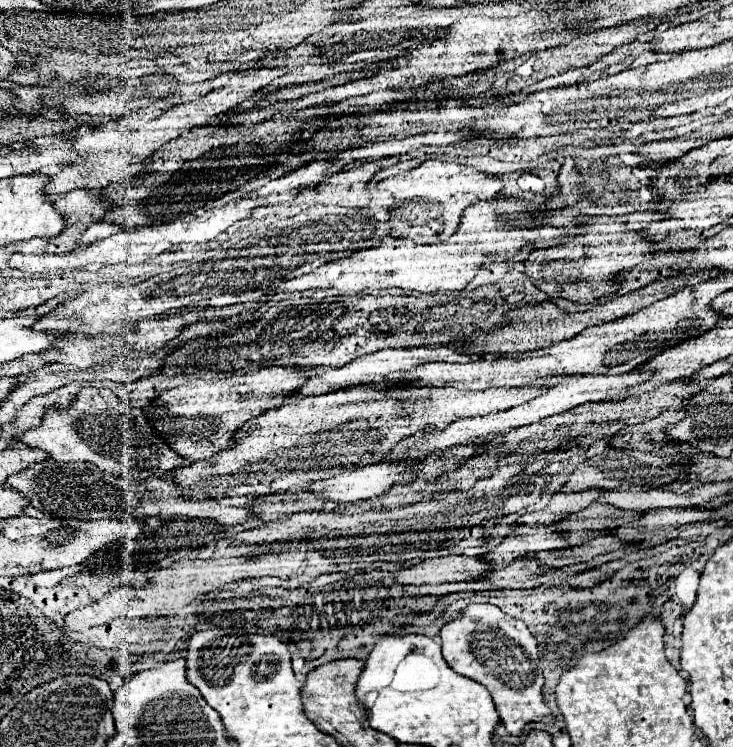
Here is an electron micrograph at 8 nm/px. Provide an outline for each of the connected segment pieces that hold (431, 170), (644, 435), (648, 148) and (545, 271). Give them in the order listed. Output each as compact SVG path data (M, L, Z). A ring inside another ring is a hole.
M430 159L406 173L400 173L398 177L390 177L390 179L380 181L376 185L376 189L390 191L400 203L406 205L406 211L400 211L396 207L392 209L392 215L398 215L398 217L392 217L388 221L390 227L392 229L412 227L418 233L418 229L422 225L434 225L434 223L456 227L460 223L462 211L468 205L472 205L478 199L492 199L502 187L500 187L500 181L494 179L492 175L480 173L480 171L464 167L464 165Z
M664 411L650 421L624 425L616 435L610 437L610 445L617 449L656 451L668 441L664 427L668 423L678 423L680 419L684 419L684 411Z
M694 133L686 137L674 137L674 139L660 139L660 141L650 141L640 147L640 157L650 159L654 163L658 161L672 161L678 159L680 155L688 153L694 147L704 145L708 139L706 137L694 137Z
M646 211L617 217L578 216L574 219L578 220L578 226L586 232L570 237L570 243L538 249L536 261L524 261L524 273L532 279L532 283L540 291L550 295L552 299L566 297L572 299L574 303L590 303L618 289L618 285L610 281L612 275L636 267L642 259L646 259L654 251L652 237L636 235L636 231L646 227L648 222L662 220L663 214Z

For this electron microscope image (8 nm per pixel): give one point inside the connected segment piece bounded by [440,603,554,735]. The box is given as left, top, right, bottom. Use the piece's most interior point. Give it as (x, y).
(483, 643)

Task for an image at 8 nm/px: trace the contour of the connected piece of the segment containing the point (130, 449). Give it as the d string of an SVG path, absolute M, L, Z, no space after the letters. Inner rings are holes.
M84 387L78 391L70 407L50 407L44 411L38 427L16 431L14 439L46 451L54 461L86 461L108 473L118 473L126 481L146 477L166 477L168 471L184 465L184 459L168 447L168 443L148 425L146 415L122 401L110 389Z

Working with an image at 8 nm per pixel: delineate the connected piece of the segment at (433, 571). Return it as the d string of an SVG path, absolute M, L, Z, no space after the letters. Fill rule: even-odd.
M448 555L438 559L426 559L406 569L398 569L394 573L394 579L400 585L424 585L424 583L478 579L486 571L490 571L490 565L478 557Z

